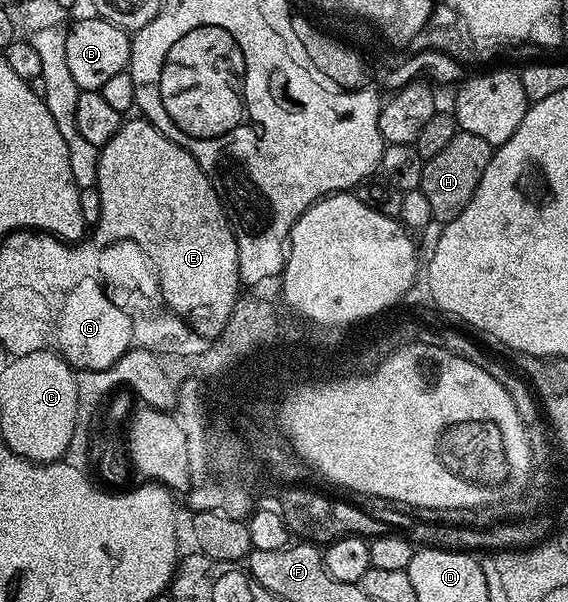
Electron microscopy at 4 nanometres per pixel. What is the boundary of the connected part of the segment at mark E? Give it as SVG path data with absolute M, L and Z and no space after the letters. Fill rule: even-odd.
M127 118L124 119L123 124L117 130L117 134L113 134L113 138L109 138L109 142L99 150L99 165L97 166L95 187L100 192L101 214L100 220L93 226L93 232L95 232L94 243L99 248L103 248L122 240L135 242L137 246L143 248L144 254L150 260L155 272L162 274L167 298L171 300L171 304L175 305L175 308L179 308L180 311L193 314L196 328L202 329L203 332L214 333L216 329L220 328L220 325L226 319L227 312L230 311L230 306L241 296L241 291L239 291L241 281L239 279L239 267L237 266L237 242L235 241L235 230L232 228L228 213L225 211L224 201L221 199L220 193L217 191L210 175L204 172L203 167L184 148L177 146L177 142L173 142L165 134L161 134L161 130L157 130L147 120L142 118L131 120L131 118Z

